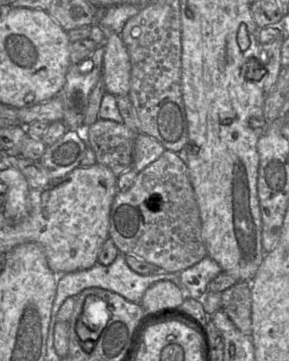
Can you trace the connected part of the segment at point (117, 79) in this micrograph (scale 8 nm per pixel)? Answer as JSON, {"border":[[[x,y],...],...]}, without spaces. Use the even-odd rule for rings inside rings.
{"border":[[[111,33],[106,40],[102,80],[107,93],[128,95],[131,85],[131,61],[120,34]]]}

